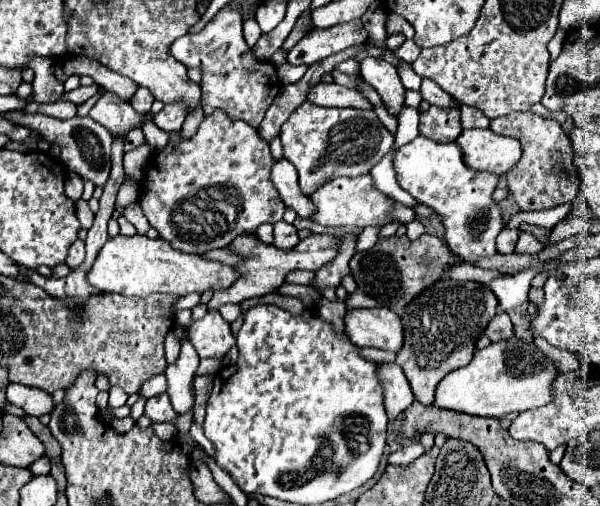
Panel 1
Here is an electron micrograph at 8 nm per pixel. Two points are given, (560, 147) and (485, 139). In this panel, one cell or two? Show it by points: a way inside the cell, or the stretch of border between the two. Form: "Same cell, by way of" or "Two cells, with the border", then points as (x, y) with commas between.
Two cells, with the border (489, 129), (492, 129), (496, 134), (509, 136), (521, 142), (522, 157), (506, 175)

